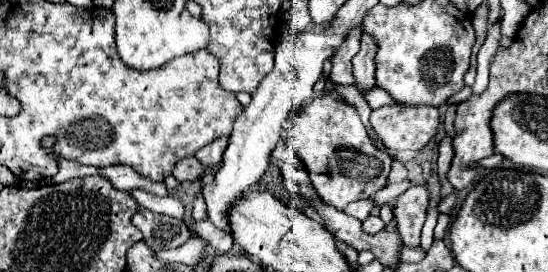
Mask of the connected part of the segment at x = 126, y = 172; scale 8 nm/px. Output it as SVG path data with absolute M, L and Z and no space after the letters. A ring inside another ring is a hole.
M128 165L104 167L104 169L100 169L100 175L108 177L108 181L112 181L112 185L116 185L116 189L122 189L122 191L142 189L142 191L148 191L154 195L168 195L164 183L150 181L148 177L140 175L136 169L128 169Z

